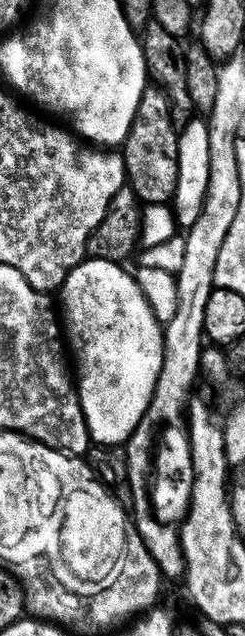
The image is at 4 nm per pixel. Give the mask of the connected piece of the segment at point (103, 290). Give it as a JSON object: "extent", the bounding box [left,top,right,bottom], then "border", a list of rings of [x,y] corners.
{"extent":[58,257,165,447],"border":[[[89,257],[70,272],[58,294],[64,301],[62,330],[66,335],[67,349],[74,359],[74,374],[78,379],[82,412],[97,447],[123,447],[128,442],[151,408],[158,378],[162,373],[165,327],[156,318],[151,304],[143,294],[137,275],[132,272],[127,274],[124,269],[121,263]]]}

